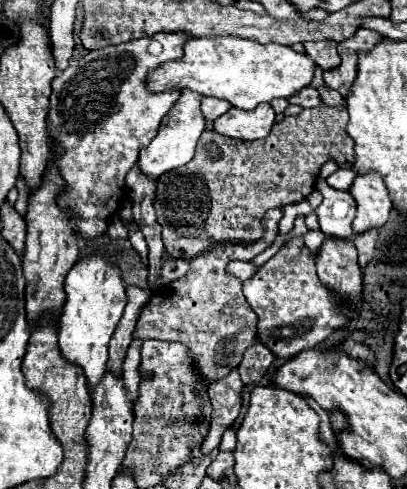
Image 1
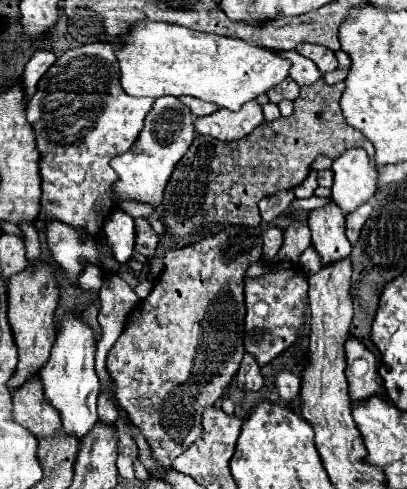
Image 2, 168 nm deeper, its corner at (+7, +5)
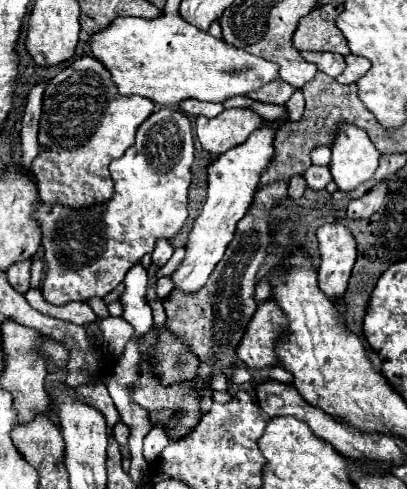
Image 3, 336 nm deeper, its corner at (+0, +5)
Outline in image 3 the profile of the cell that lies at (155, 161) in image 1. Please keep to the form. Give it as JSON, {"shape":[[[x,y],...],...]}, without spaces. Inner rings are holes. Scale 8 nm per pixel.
{"shape":[[[160,108],[152,112],[136,132],[136,144],[126,150],[122,158],[110,164],[114,178],[114,198],[100,208],[64,208],[38,204],[36,218],[42,224],[42,250],[46,262],[46,276],[42,282],[42,294],[52,304],[66,304],[72,300],[88,300],[90,296],[104,298],[126,276],[126,272],[148,252],[152,252],[158,238],[172,240],[182,228],[188,216],[188,186],[192,180],[190,168],[194,162],[194,134],[190,118],[172,108]]]}

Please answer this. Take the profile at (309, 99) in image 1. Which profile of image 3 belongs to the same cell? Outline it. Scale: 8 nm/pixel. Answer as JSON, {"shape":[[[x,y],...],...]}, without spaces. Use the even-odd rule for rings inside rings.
{"shape":[[[272,80],[264,88],[260,88],[258,92],[252,92],[248,96],[254,100],[260,100],[260,102],[268,102],[268,104],[286,104],[294,92],[296,92],[296,88],[292,88],[290,84],[284,84],[284,80]]]}

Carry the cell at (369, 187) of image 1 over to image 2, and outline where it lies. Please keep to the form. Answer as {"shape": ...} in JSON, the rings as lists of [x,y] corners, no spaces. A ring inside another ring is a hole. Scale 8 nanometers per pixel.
{"shape":[[[349,148],[333,160],[333,192],[331,200],[345,212],[353,212],[359,204],[375,194],[377,170],[363,148]]]}

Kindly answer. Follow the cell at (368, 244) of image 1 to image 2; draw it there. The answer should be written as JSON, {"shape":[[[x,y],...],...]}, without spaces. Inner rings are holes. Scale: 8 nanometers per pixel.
{"shape":[[[361,204],[357,206],[355,212],[349,212],[345,218],[347,218],[347,236],[349,236],[349,242],[355,244],[357,242],[357,236],[365,224],[365,220],[369,218],[371,214],[371,204]]]}

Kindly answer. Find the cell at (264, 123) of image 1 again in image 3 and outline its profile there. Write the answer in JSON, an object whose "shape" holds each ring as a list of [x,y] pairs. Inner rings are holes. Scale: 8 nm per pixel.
{"shape":[[[228,108],[214,118],[198,116],[196,138],[208,154],[222,154],[260,128],[262,118],[250,108]]]}

